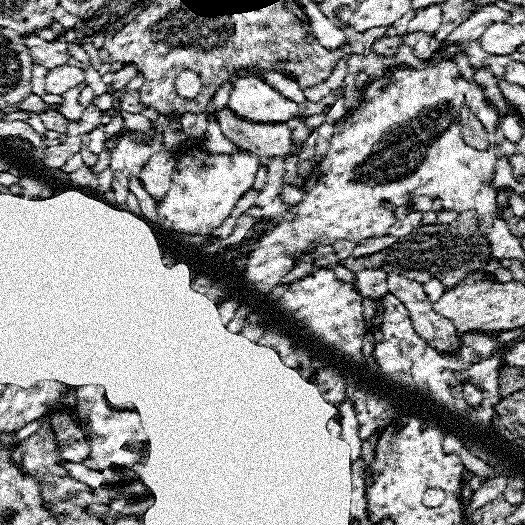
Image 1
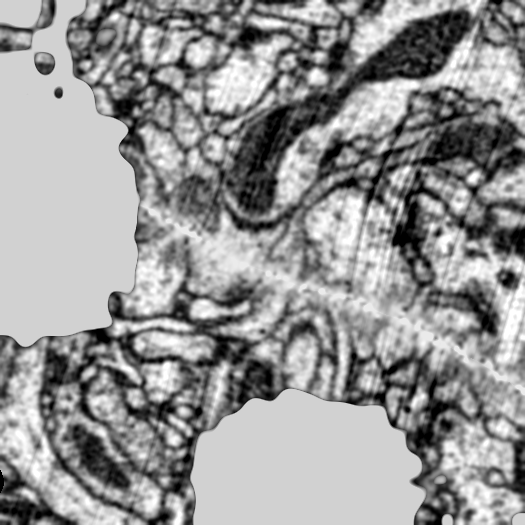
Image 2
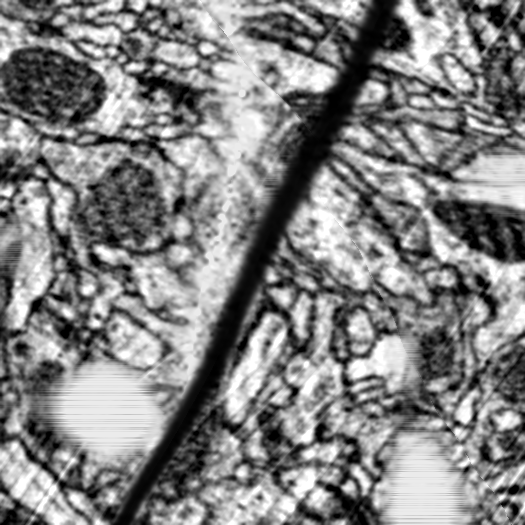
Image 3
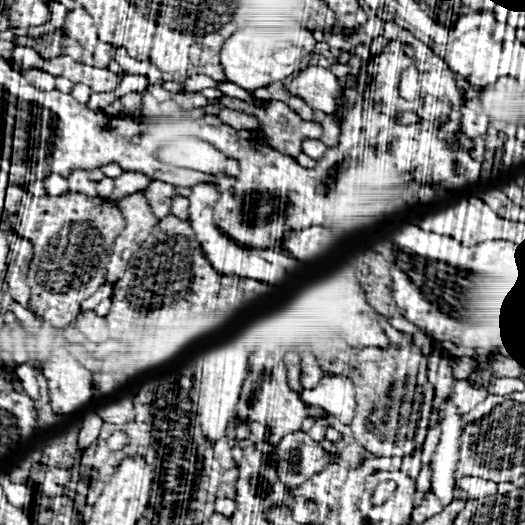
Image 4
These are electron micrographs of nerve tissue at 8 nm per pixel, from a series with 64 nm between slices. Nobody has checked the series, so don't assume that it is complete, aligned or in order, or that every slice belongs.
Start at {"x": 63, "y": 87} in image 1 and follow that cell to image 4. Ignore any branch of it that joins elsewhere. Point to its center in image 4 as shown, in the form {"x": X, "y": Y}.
{"x": 28, "y": 12}

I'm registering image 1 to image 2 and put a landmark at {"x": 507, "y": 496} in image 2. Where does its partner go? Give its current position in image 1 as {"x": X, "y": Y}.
{"x": 443, "y": 518}

